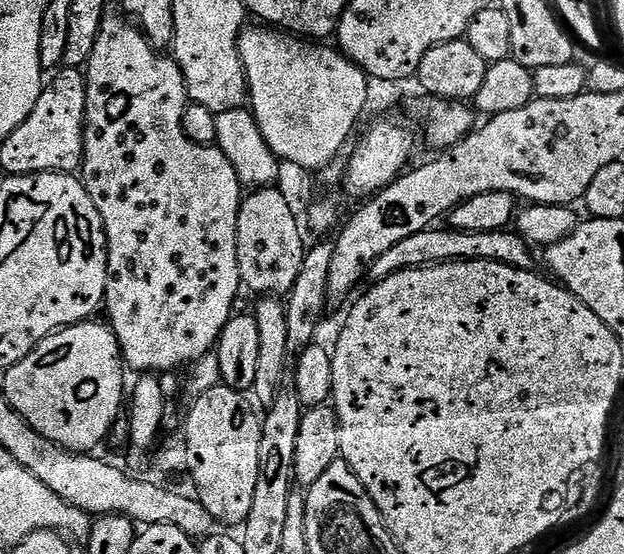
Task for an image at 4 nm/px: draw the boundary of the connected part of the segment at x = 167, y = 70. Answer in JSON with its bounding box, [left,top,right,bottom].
[81,16,241,372]

